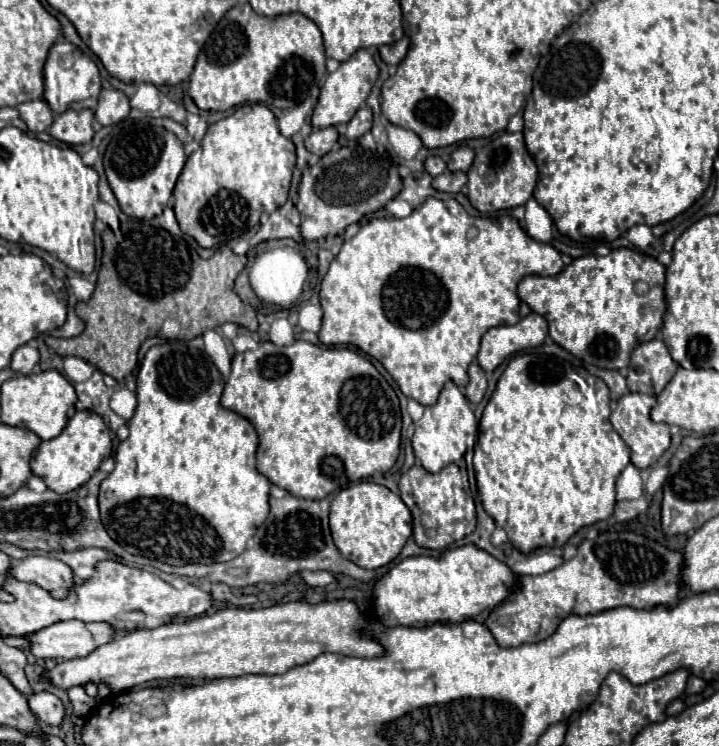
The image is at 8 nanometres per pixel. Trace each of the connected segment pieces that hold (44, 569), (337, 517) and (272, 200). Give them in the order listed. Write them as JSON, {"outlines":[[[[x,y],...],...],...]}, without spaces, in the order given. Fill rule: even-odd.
{"outlines":[[[[27,556],[25,560],[15,560],[9,568],[9,574],[23,582],[33,582],[53,596],[63,598],[73,586],[73,570],[61,560],[47,556]]],[[[359,482],[343,488],[331,500],[329,527],[339,552],[361,568],[375,570],[399,556],[407,538],[411,536],[411,512],[405,502],[389,488],[375,482]]],[[[245,104],[237,108],[231,116],[209,126],[205,138],[201,140],[199,152],[193,152],[181,176],[177,178],[175,196],[175,216],[185,234],[197,240],[201,248],[213,248],[227,244],[225,240],[239,238],[247,230],[259,224],[263,212],[271,214],[285,204],[291,184],[291,174],[295,168],[295,144],[279,132],[275,114],[263,104]]]]}

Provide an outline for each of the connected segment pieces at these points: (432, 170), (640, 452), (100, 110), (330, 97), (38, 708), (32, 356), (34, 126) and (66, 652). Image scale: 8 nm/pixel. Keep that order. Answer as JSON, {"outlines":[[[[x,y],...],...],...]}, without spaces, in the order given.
{"outlines":[[[[429,156],[429,158],[425,160],[425,170],[427,170],[431,176],[439,176],[439,174],[443,174],[443,172],[447,170],[447,166],[445,166],[445,162],[443,162],[439,156]]],[[[625,394],[619,398],[617,408],[611,414],[611,424],[615,428],[615,432],[625,440],[625,444],[631,448],[631,462],[637,468],[649,468],[653,466],[659,456],[669,448],[671,444],[671,434],[669,434],[669,426],[667,424],[655,424],[649,416],[649,410],[655,406],[655,398],[647,396],[647,394]]],[[[101,90],[99,104],[95,110],[95,120],[101,126],[117,124],[129,114],[129,98],[119,90]]],[[[357,50],[347,62],[341,62],[341,66],[335,72],[331,72],[327,76],[325,84],[321,86],[321,94],[319,94],[317,106],[313,110],[313,116],[311,116],[313,128],[347,124],[353,118],[353,114],[357,112],[357,108],[367,100],[367,96],[377,80],[377,74],[379,74],[379,68],[367,50]]],[[[37,692],[37,694],[29,694],[27,702],[29,702],[29,710],[35,714],[35,718],[39,722],[45,722],[45,724],[51,724],[51,726],[61,724],[63,704],[57,696],[53,696],[49,692]]],[[[25,344],[25,346],[21,346],[21,348],[17,348],[13,352],[11,368],[17,374],[31,374],[33,368],[37,366],[37,362],[39,362],[39,350],[29,346],[29,344]]],[[[45,100],[23,102],[23,104],[17,106],[17,110],[19,110],[21,120],[27,124],[27,128],[31,132],[45,132],[53,122],[53,112],[45,104]]],[[[67,620],[51,624],[41,632],[25,636],[29,652],[35,658],[73,658],[87,656],[93,648],[113,640],[115,630],[109,624],[85,624],[79,620]]]]}

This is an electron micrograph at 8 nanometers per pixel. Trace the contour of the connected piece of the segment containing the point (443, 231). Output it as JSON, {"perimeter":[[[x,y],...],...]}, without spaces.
{"perimeter":[[[427,198],[419,208],[413,210],[411,216],[401,218],[401,220],[399,218],[373,218],[365,226],[361,226],[361,230],[353,238],[343,242],[343,248],[333,258],[333,262],[331,262],[323,282],[321,282],[321,290],[319,290],[321,308],[323,308],[323,326],[319,330],[319,340],[325,346],[335,346],[335,344],[353,344],[353,346],[357,346],[359,350],[363,350],[365,354],[369,354],[371,358],[379,360],[385,366],[385,370],[393,376],[399,390],[407,398],[413,398],[423,406],[431,406],[431,404],[437,402],[437,396],[439,396],[439,392],[441,392],[441,388],[443,388],[443,384],[447,380],[455,382],[459,388],[463,388],[469,382],[467,368],[475,360],[475,356],[479,352],[481,336],[489,328],[517,324],[517,320],[519,320],[519,298],[517,298],[519,280],[523,276],[527,276],[527,274],[553,276],[553,274],[557,274],[561,270],[563,270],[561,254],[551,244],[543,244],[543,242],[537,242],[537,240],[529,238],[515,218],[511,218],[511,216],[501,216],[497,220],[475,218],[475,216],[469,216],[465,212],[465,208],[453,198],[449,198],[449,200]]]}

